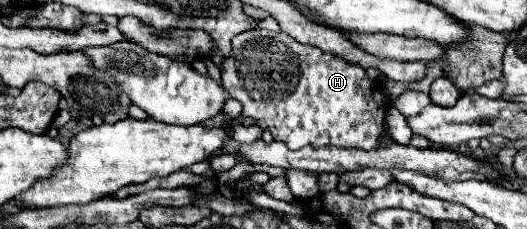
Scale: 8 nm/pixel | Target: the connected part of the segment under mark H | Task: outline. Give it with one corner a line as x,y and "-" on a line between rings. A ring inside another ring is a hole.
252,29
236,35
232,39
232,53
222,61
222,87
230,97
242,103
240,121
246,117
262,119
274,141
286,143
288,149
300,147
358,147
374,149
378,147
380,137
384,135
384,117
388,111
388,97
378,81
372,81
366,75
366,69
360,65
348,63
346,59
326,53
312,45
296,43
296,39
284,33
272,33
266,29

